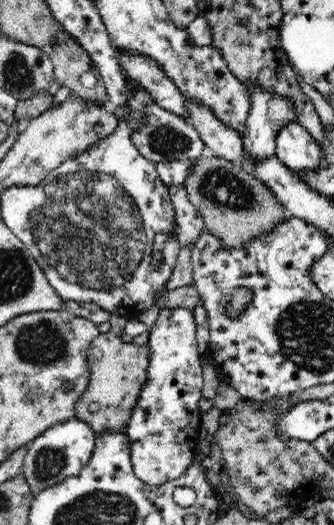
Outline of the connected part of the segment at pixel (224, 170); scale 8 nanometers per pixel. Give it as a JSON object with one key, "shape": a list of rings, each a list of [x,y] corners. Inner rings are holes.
{"shape":[[[201,157],[191,162],[190,175],[182,185],[186,188],[189,200],[203,217],[204,229],[215,235],[228,250],[246,246],[251,239],[273,231],[275,226],[288,218],[286,208],[272,190],[241,163],[217,157]]]}

